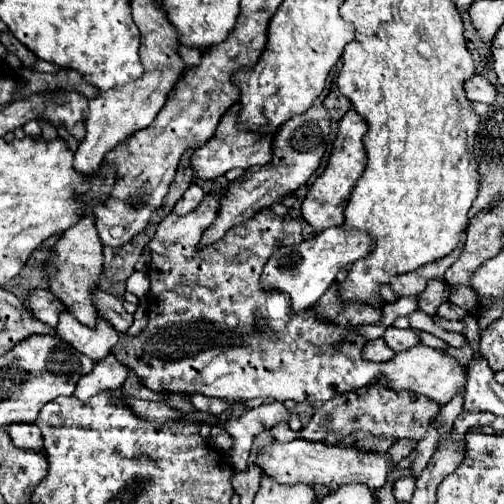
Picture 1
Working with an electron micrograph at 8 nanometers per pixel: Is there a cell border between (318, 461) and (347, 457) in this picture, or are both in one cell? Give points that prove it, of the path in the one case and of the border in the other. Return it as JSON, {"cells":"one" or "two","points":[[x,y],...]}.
{"cells":"one","points":[[332,461]]}

